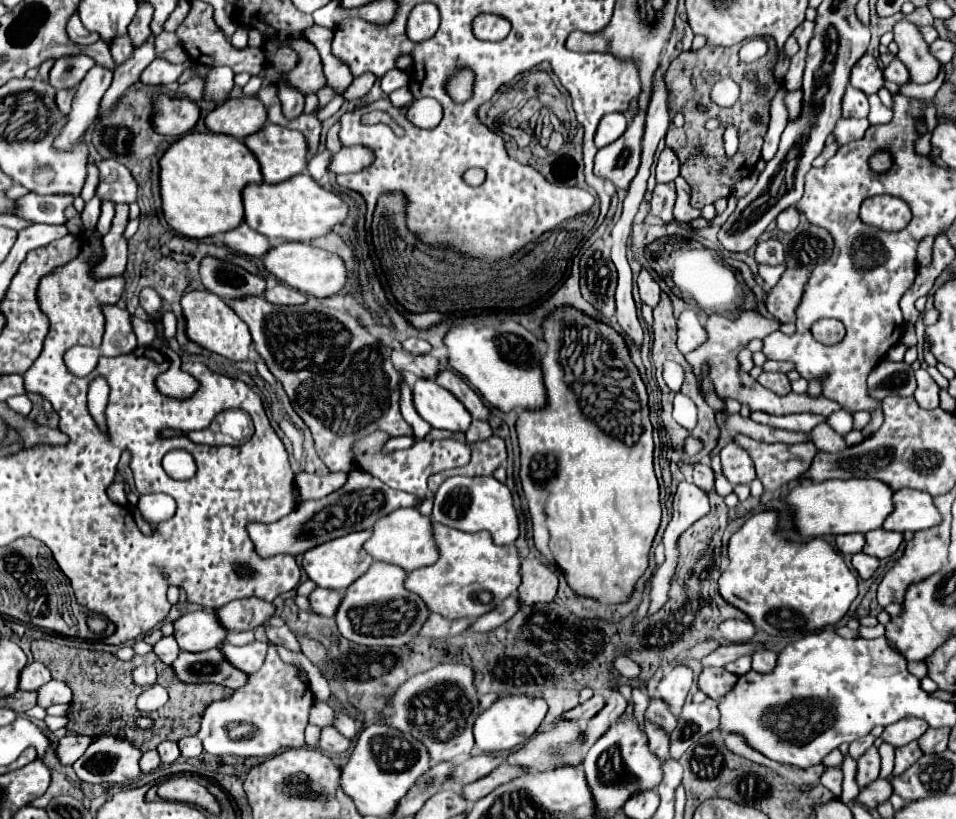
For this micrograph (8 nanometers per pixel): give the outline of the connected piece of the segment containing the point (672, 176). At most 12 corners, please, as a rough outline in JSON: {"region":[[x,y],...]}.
{"region":[[665,147],[657,163],[657,183],[679,177],[679,159]]}

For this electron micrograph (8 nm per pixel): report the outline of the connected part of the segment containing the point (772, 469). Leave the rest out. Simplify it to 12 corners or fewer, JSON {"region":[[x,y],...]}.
{"region":[[735,435],[765,491],[799,479],[813,463],[811,441],[761,443]]}

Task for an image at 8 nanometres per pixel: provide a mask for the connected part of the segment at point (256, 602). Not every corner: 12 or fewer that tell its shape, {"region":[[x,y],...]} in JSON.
{"region":[[249,597],[215,609],[227,631],[267,623],[273,603]]}

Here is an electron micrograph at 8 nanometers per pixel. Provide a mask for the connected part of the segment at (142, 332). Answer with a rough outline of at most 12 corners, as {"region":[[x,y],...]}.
{"region":[[131,317],[137,343],[151,347],[155,341],[155,325]]}

